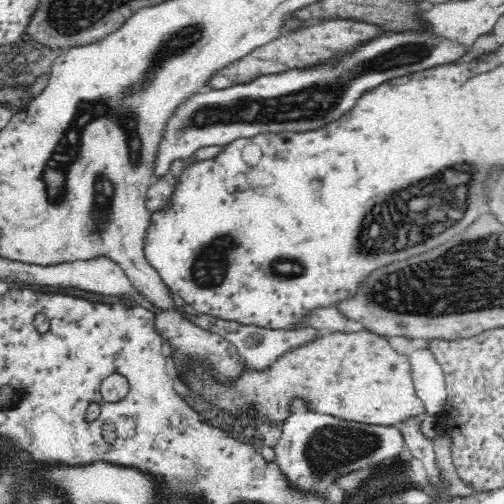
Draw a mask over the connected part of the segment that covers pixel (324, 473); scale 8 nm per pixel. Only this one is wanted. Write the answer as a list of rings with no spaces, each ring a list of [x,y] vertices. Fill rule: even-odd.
[[[300,397],[291,398],[289,404],[289,415],[280,423],[282,434],[273,447],[276,455],[276,463],[282,472],[288,477],[288,481],[304,491],[318,491],[324,498],[324,492],[333,484],[333,478],[348,474],[358,470],[358,468],[368,467],[368,464],[380,463],[386,458],[395,458],[406,446],[404,433],[400,426],[378,426],[362,424],[361,422],[345,421],[344,419],[322,414],[320,411],[310,409],[308,401]]]

